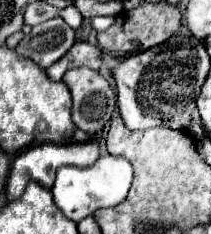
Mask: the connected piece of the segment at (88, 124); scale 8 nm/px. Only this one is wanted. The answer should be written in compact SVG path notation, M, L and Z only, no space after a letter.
M74 68L66 72L62 82L72 92L72 120L86 134L104 130L116 108L116 92L108 80L90 68Z

